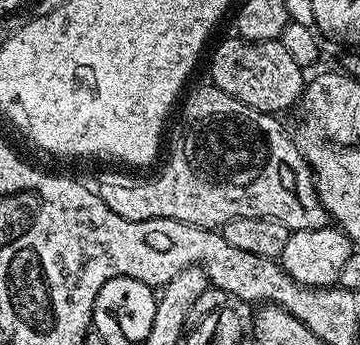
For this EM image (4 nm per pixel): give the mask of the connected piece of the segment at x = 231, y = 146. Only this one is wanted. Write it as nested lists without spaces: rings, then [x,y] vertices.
[[[205,83],[199,89],[194,89],[190,94],[185,94],[184,100],[181,102],[180,108],[177,110],[178,122],[173,125],[168,133],[168,145],[170,141],[170,154],[166,157],[166,166],[159,171],[155,177],[133,177],[130,173],[102,173],[98,177],[98,185],[96,184],[96,192],[98,198],[104,203],[108,203],[108,207],[112,207],[112,211],[116,211],[116,215],[124,215],[124,219],[136,219],[137,221],[147,221],[148,219],[176,219],[183,221],[189,225],[195,225],[201,229],[217,230],[223,225],[227,225],[232,219],[240,219],[241,217],[271,217],[274,221],[284,223],[291,229],[325,229],[328,225],[328,214],[322,201],[318,197],[318,188],[314,185],[314,170],[306,163],[306,154],[292,138],[286,134],[284,126],[278,122],[279,118],[272,113],[261,113],[256,111],[256,107],[248,107],[248,103],[240,103],[240,99],[232,99],[232,95],[228,95],[224,91],[220,91],[220,87],[216,87],[213,83]]]

